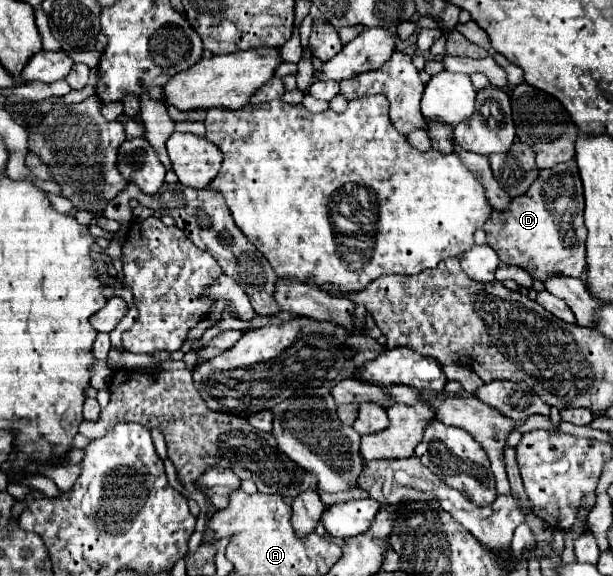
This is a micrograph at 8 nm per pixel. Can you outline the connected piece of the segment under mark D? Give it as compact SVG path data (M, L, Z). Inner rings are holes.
M567 161L539 171L537 181L525 195L511 199L505 211L493 209L483 231L487 233L487 245L497 251L503 263L523 267L537 281L549 275L581 277L585 269L587 227L583 223L583 185L577 163ZM545 191L559 191L559 197L551 197L547 207Z

